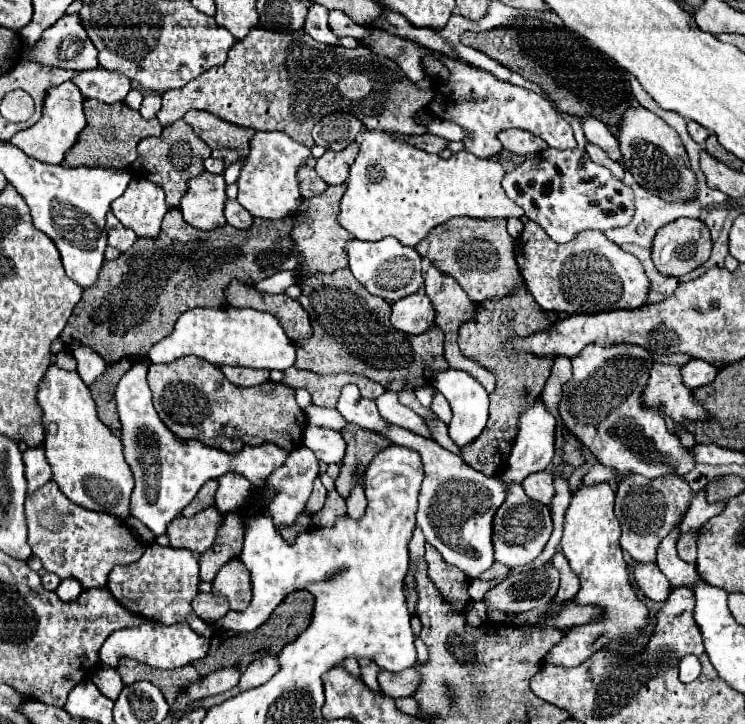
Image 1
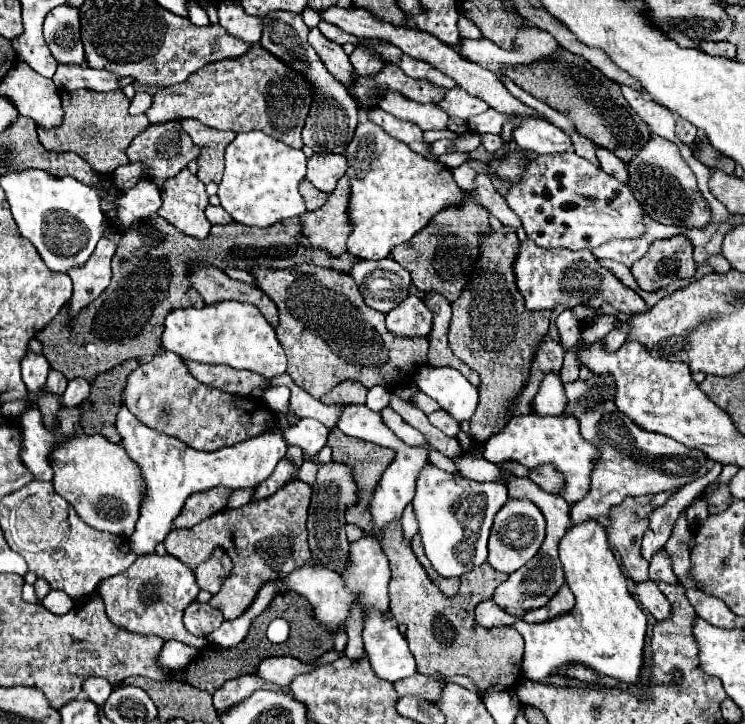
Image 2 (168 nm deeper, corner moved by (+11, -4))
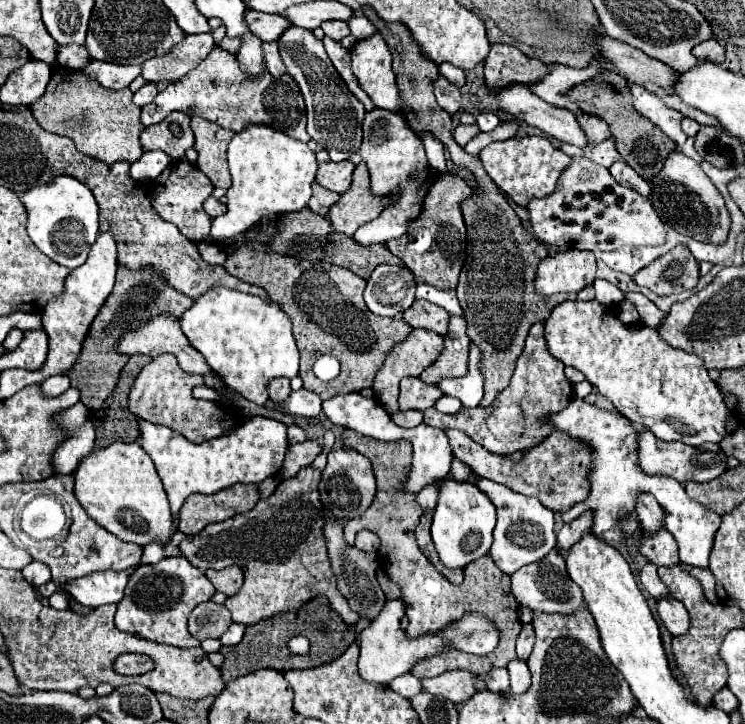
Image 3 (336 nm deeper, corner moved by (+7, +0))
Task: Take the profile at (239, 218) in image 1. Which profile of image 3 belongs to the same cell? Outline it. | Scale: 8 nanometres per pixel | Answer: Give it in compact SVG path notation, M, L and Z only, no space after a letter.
M209 197L209 199L203 203L203 209L207 211L209 217L219 217L219 215L223 215L223 213L227 211L227 207L225 207L219 199L215 199L215 197Z

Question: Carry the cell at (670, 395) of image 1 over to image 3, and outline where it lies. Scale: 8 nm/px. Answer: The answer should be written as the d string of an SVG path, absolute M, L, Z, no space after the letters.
M567 299L557 305L545 321L545 341L549 353L555 359L579 369L587 377L587 381L615 405L621 415L625 415L633 425L651 431L657 439L681 441L685 445L697 447L707 441L719 443L727 435L725 421L729 417L729 409L725 407L717 385L707 375L701 357L673 349L659 337L655 329L647 325L623 325L617 317L617 311L601 305L597 299Z

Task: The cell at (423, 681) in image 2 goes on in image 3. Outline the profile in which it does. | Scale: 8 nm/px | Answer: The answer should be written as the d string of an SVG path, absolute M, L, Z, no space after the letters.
M465 669L447 671L433 679L423 679L423 689L431 695L441 695L441 697L453 701L455 705L469 701L469 697L473 697L477 693L477 689L473 691L473 673L469 673Z

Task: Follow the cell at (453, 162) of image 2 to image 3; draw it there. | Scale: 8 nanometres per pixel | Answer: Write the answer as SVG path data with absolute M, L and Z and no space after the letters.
M537 135L523 137L523 139L513 137L507 141L491 143L479 153L479 159L481 159L487 175L495 181L495 185L507 197L511 197L511 201L515 205L521 205L521 207L527 207L527 203L535 197L541 199L541 197L547 197L549 193L553 193L553 189L557 187L559 175L571 163L569 155L565 155L561 149L553 147L553 143L547 137L537 137Z

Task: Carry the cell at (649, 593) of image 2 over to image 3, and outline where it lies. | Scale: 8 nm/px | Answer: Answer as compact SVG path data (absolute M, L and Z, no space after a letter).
M665 597L657 601L657 609L659 609L659 617L663 625L669 629L671 635L679 637L689 631L689 613L681 601L673 597Z

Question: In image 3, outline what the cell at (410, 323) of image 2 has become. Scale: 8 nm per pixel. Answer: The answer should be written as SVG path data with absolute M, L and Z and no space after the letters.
M417 299L405 313L403 319L411 325L411 327L421 327L421 329L429 329L435 331L439 335L445 337L445 333L449 331L449 313L425 299Z

